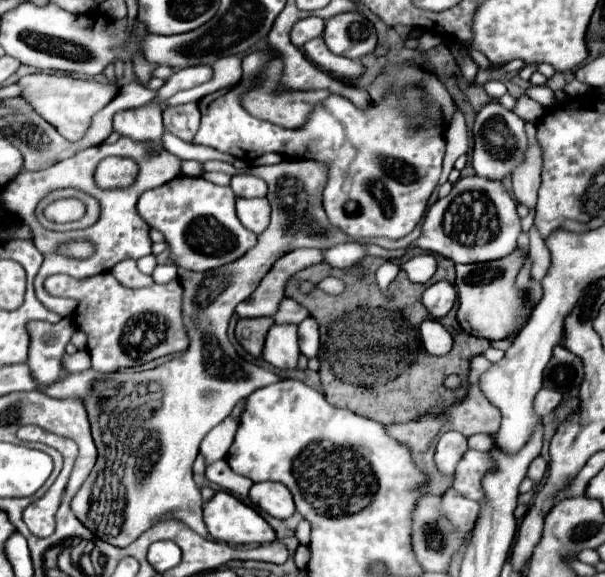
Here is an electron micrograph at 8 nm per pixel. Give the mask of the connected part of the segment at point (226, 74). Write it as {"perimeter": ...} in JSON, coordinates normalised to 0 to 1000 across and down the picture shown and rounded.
{"perimeter":[[[375,97],[375,101],[362,101],[352,111],[352,135],[332,149],[322,149],[309,159],[293,159],[289,166],[283,166],[279,173],[266,173],[263,184],[266,191],[279,187],[279,184],[296,184],[296,180],[309,180],[309,177],[326,177],[336,166],[355,159],[355,156],[369,156],[379,149],[388,149],[398,139],[398,104],[388,97]]]}

